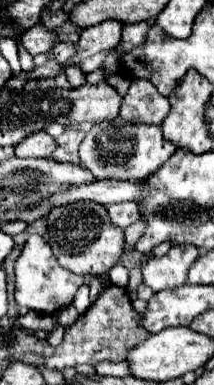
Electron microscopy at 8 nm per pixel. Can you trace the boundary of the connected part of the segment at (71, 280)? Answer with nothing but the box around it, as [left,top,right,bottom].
[16,235,84,313]

